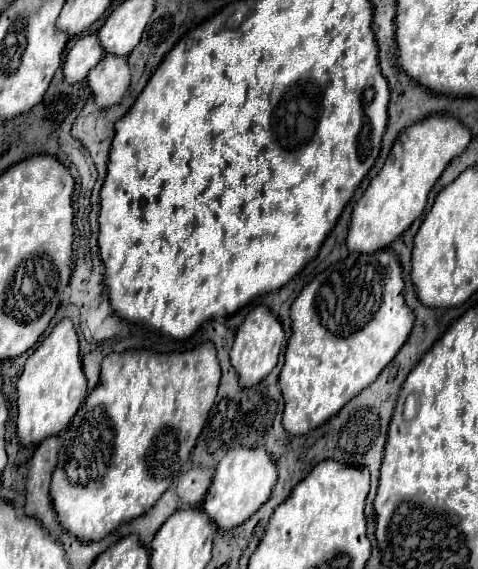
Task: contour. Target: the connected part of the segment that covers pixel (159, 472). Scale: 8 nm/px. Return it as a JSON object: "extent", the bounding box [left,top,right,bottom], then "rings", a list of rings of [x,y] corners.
{"extent":[51,342,221,542],"rings":[[[203,342],[185,354],[159,354],[153,350],[109,354],[101,364],[97,388],[73,416],[59,450],[59,464],[51,482],[51,498],[59,524],[79,540],[93,542],[105,538],[121,522],[145,514],[189,460],[215,402],[219,378],[221,368],[213,342]]]}

